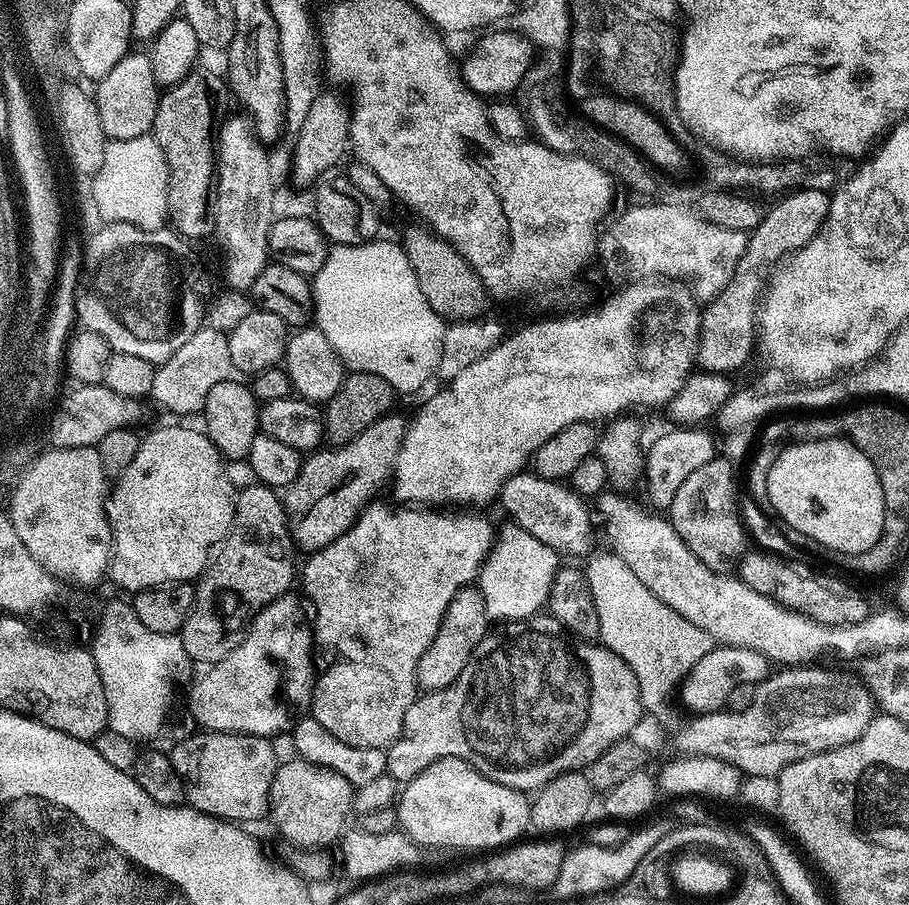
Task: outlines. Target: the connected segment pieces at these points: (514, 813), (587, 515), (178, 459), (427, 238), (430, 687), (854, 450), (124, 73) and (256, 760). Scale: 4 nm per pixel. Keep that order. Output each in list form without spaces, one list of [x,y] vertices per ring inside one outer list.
[[[449,756],[440,757],[430,766],[426,766],[426,770],[407,781],[395,805],[399,827],[415,844],[427,846],[429,849],[444,848],[449,844],[452,848],[490,848],[488,850],[503,849],[519,841],[525,835],[524,831],[529,831],[529,807],[530,800],[525,793],[519,792],[517,788],[502,786],[483,776],[473,764]]]
[[[525,470],[504,483],[498,497],[498,504],[508,511],[507,519],[511,523],[534,534],[538,542],[546,542],[546,546],[550,546],[565,557],[584,555],[587,557],[593,551],[591,550],[592,512],[584,505],[587,504],[585,497],[572,491],[571,487],[563,483],[547,480]]]
[[[199,427],[196,428],[156,428],[147,437],[141,439],[138,454],[130,461],[119,476],[115,477],[113,486],[106,496],[108,505],[108,521],[112,527],[112,562],[110,565],[110,580],[120,588],[125,588],[128,594],[135,594],[147,588],[157,588],[159,584],[169,582],[192,582],[203,573],[210,563],[210,553],[223,541],[232,528],[232,515],[236,509],[234,487],[224,473],[225,457],[212,445],[212,440]]]
[[[419,227],[405,230],[402,247],[410,266],[416,272],[418,286],[422,286],[422,294],[426,294],[426,302],[430,302],[434,311],[448,322],[481,319],[487,313],[484,311],[488,308],[490,293],[478,274],[452,244],[447,244],[427,227]]]
[[[469,586],[454,594],[442,618],[438,634],[434,634],[434,642],[430,642],[430,646],[418,662],[417,685],[428,692],[437,692],[459,680],[464,673],[464,667],[472,659],[472,653],[484,641],[484,637],[489,635],[488,627],[490,627],[490,621],[486,614],[484,595],[481,594],[479,587]]]
[[[845,438],[792,442],[787,446],[789,448],[784,446],[779,449],[778,458],[769,472],[771,511],[799,533],[814,538],[815,542],[830,550],[854,555],[870,550],[884,530],[885,509],[882,484],[866,454],[852,444],[851,439]]]
[[[129,51],[128,55],[102,79],[95,81],[94,99],[98,106],[98,118],[102,118],[102,130],[108,140],[138,138],[151,133],[154,114],[158,114],[161,89],[154,82],[147,51]]]
[[[197,731],[197,736],[188,736],[181,744],[170,748],[174,770],[184,783],[184,798],[191,807],[205,812],[219,820],[244,822],[256,820],[267,813],[272,799],[272,783],[276,777],[277,763],[274,754],[274,743],[266,736],[239,736],[237,732]]]

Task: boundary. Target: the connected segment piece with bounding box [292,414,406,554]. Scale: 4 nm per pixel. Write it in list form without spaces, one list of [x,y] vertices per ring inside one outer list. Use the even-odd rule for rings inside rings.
[[[397,414],[383,416],[378,422],[374,422],[358,438],[350,442],[339,445],[340,447],[340,490],[334,492],[332,496],[326,496],[322,504],[314,508],[314,520],[310,516],[304,526],[298,528],[298,538],[292,538],[293,545],[297,549],[305,548],[305,553],[311,554],[317,552],[320,548],[330,546],[340,537],[343,532],[350,530],[350,526],[360,516],[360,513],[373,503],[376,488],[380,488],[389,483],[393,475],[396,459],[400,453],[400,447],[404,441],[404,429],[406,420]],[[328,502],[330,502],[330,518],[328,514]],[[310,526],[308,532],[304,532]],[[314,526],[314,528],[312,528]]]

